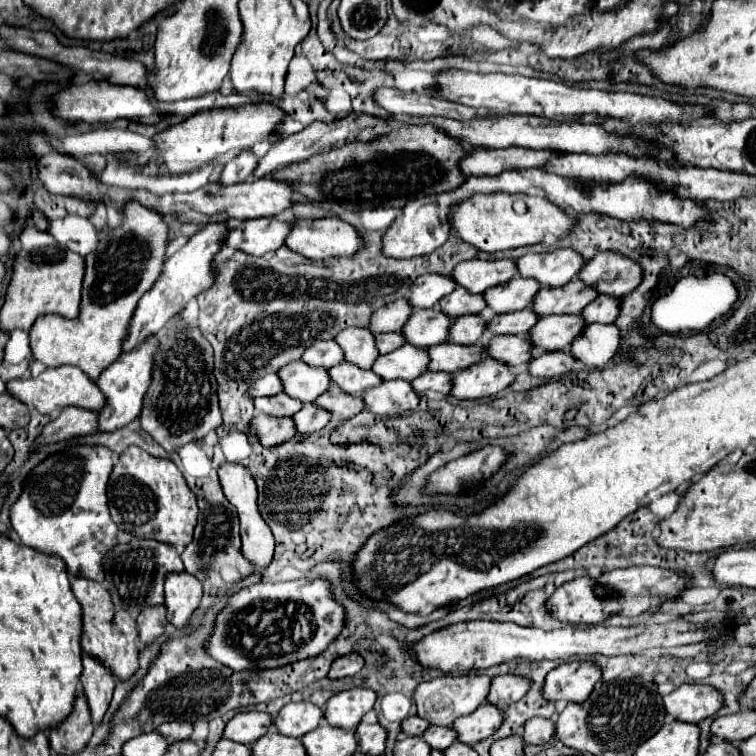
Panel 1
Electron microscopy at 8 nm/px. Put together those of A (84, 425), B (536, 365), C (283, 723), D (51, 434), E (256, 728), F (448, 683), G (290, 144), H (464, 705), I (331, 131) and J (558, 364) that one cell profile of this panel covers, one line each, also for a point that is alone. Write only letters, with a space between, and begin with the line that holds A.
A D
B J
C
E
F H
G I

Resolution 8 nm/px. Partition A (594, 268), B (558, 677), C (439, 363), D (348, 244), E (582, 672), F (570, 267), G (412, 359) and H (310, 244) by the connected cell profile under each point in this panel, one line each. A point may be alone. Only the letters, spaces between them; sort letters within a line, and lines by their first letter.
A
B E
C
D H
F
G

